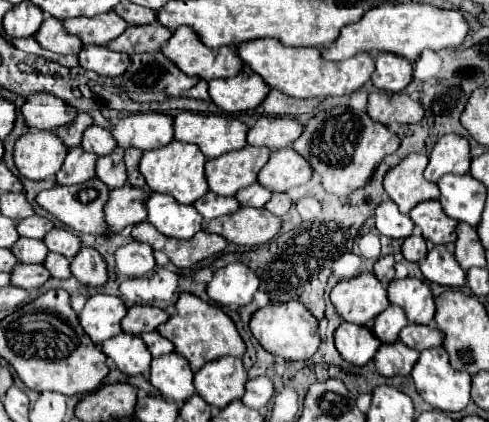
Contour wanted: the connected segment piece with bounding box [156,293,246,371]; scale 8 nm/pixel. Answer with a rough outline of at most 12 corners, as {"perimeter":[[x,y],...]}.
{"perimeter":[[180,293],[156,331],[192,371],[246,345],[220,307]]}

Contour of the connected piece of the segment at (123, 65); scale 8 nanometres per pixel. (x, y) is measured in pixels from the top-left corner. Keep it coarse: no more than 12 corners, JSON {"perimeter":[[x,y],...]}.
{"perimeter":[[86,45],[78,53],[84,69],[106,77],[124,75],[128,53],[106,45]]}

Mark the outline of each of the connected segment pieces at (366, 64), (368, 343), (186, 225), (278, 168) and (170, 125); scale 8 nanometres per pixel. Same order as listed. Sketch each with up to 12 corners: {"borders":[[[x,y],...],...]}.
{"borders":[[[246,41],[238,55],[298,99],[350,95],[374,57],[326,61],[318,47]],[[342,323],[334,343],[356,367],[372,361],[382,345],[368,327]],[[152,193],[148,221],[166,237],[192,239],[202,215]],[[292,147],[278,149],[258,173],[272,191],[312,179],[310,163]],[[134,113],[112,129],[120,147],[156,149],[174,139],[174,117]]]}

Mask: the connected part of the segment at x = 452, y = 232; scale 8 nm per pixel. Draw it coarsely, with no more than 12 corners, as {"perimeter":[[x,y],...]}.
{"perimeter":[[422,201],[410,211],[426,241],[456,241],[458,221],[440,201]]}

